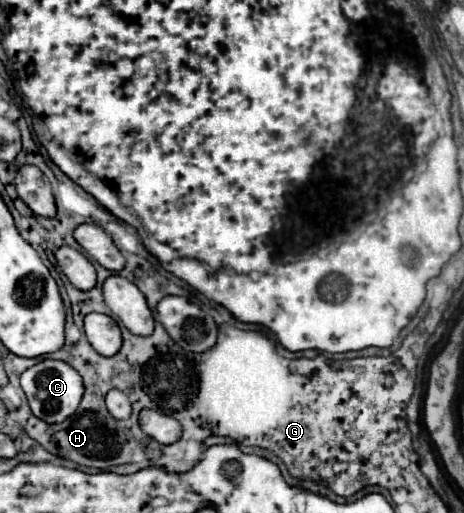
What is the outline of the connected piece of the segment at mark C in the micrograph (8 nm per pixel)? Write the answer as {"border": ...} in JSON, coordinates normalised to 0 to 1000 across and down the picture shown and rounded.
{"border":[[[91,702],[78,713],[52,721],[47,737],[47,760],[65,784],[65,795],[73,803],[73,811],[82,811],[86,819],[103,823],[103,827],[121,827],[121,823],[138,823],[147,811],[155,811],[181,772],[181,749],[177,749],[177,733],[142,706],[134,702]]]}

